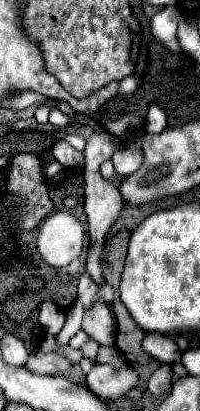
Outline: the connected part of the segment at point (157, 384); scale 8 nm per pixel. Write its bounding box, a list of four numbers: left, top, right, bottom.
[148,363,172,395]

